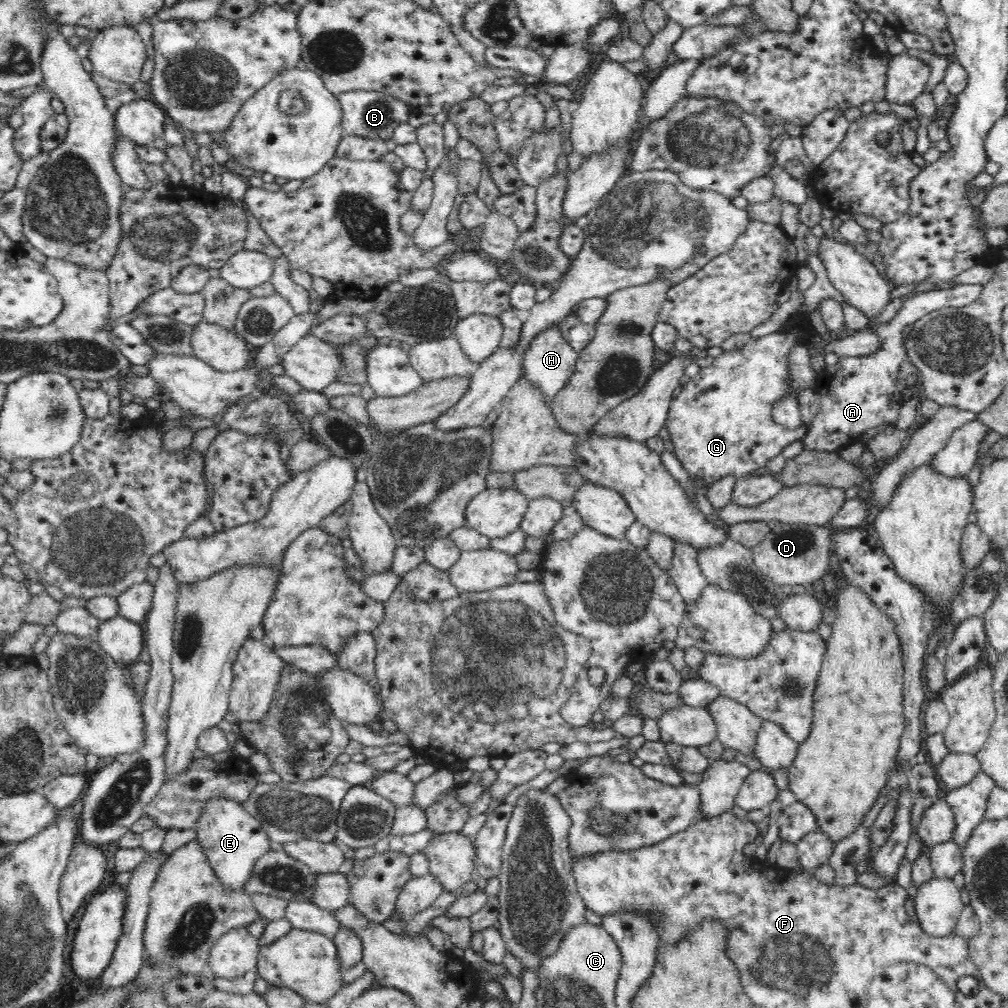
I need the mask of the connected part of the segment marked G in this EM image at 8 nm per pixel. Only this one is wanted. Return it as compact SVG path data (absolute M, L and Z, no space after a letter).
M804 316L804 318L798 318L798 320L794 320L794 324L786 323L777 332L761 337L752 337L748 343L740 349L723 351L721 355L714 359L712 364L708 367L701 368L695 377L683 380L680 393L676 398L673 398L672 404L670 404L668 418L666 418L666 424L664 424L664 426L671 434L670 437L674 447L674 454L676 454L678 460L682 462L682 467L688 471L692 480L696 477L700 477L706 485L710 486L713 482L720 480L723 476L732 475L739 479L740 477L755 474L758 469L766 465L766 462L768 462L770 458L778 456L778 454L781 454L784 451L784 448L786 448L786 446L791 442L803 437L803 431L795 432L777 425L772 418L772 410L774 410L774 404L776 404L776 402L780 402L780 400L782 400L782 396L784 396L784 394L788 394L788 390L790 390L790 375L788 375L788 366L790 366L790 359L788 359L788 356L790 356L790 350L792 350L796 344L807 346L810 343L812 336L814 336L814 329L810 325L810 322L808 322L808 318L806 318L806 316Z

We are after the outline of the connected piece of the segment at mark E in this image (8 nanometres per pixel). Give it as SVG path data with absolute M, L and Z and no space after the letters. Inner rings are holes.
M215 799L207 801L202 816L196 822L196 828L197 839L223 888L229 892L243 892L246 882L252 876L256 860L271 850L271 838L261 828L260 821L236 801Z

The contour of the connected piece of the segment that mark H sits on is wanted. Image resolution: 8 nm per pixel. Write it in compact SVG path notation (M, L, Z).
M557 324L556 327L540 332L540 334L530 342L530 348L526 350L523 360L523 376L525 376L529 382L533 382L533 384L543 392L545 401L550 405L552 398L568 384L570 376L574 374L578 356L579 353L564 340L560 326Z

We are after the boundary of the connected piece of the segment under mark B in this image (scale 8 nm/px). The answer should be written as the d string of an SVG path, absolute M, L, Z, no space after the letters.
M358 90L358 92L344 92L337 96L341 109L342 130L346 136L363 136L364 138L393 138L393 132L404 122L408 123L411 114L405 102L390 96L387 92L375 90Z

